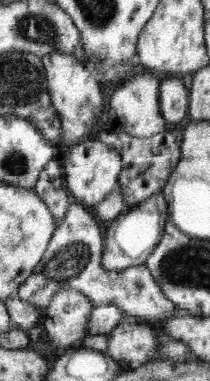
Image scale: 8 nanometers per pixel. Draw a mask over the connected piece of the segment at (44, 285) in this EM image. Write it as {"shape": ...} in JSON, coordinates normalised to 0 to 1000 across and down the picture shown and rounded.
{"shape":[[[367,528],[329,543],[319,570],[271,596],[267,612],[157,722],[90,759],[95,785],[167,801],[200,822],[238,801],[262,769],[295,759],[362,759],[395,769],[443,803],[533,798],[571,806],[605,835],[781,848],[843,806],[810,790],[738,735],[695,693],[590,709],[519,709],[490,698],[500,596],[452,570],[438,549]]]}

